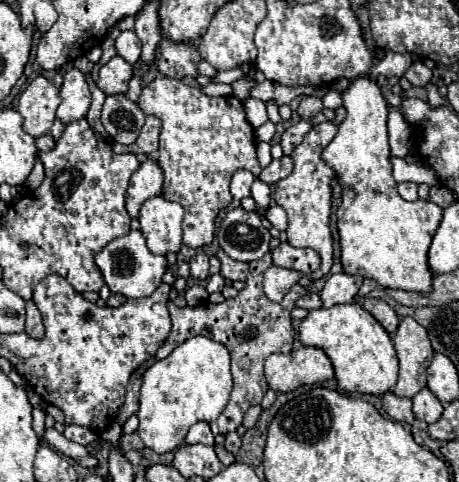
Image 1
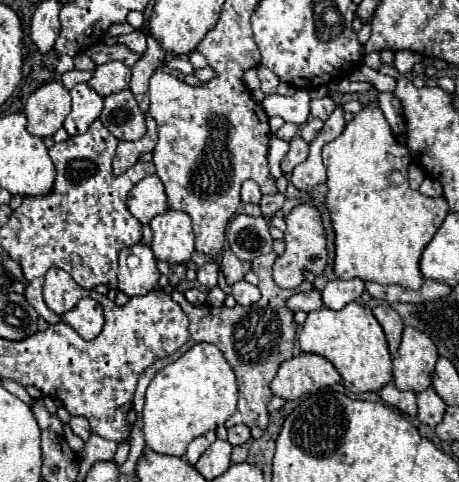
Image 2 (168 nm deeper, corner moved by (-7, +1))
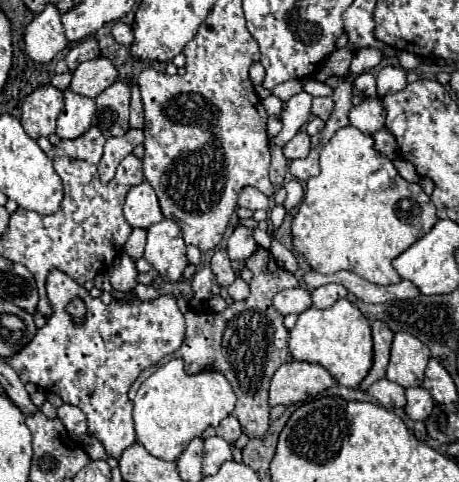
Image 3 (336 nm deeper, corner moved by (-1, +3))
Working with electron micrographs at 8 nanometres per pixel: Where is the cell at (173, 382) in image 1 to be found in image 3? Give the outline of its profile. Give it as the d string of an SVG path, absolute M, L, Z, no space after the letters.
M171 359L151 373L133 399L133 419L137 441L155 457L177 461L189 441L199 437L209 425L217 427L235 409L235 393L225 377L213 369L187 375L181 359Z

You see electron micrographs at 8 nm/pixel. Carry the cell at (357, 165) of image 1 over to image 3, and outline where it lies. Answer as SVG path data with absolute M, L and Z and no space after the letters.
M343 127L321 151L321 173L307 179L305 197L291 221L293 251L303 255L313 271L337 273L341 269L353 271L375 285L393 285L401 281L391 261L409 249L417 239L431 231L437 223L435 205L417 183L405 181L395 165L373 149L371 135L355 127Z

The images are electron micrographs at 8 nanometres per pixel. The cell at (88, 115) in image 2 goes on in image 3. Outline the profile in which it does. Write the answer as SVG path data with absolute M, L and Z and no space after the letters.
M67 89L65 107L57 119L57 135L61 139L81 137L91 127L93 115L95 115L95 101L91 97L83 97Z

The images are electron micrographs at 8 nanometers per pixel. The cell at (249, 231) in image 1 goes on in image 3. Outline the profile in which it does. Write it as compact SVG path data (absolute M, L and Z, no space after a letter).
M237 227L227 241L227 253L231 261L247 259L253 255L255 249L257 249L257 243L251 237L251 229L245 229L245 227Z

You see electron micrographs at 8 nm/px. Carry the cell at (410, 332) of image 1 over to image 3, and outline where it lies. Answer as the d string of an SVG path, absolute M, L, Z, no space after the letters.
M395 333L391 345L391 361L387 379L401 387L415 387L423 383L423 373L429 361L429 349L411 333Z

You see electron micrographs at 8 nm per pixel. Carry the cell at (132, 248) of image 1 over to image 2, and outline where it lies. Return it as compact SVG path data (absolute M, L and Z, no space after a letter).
M135 243L119 251L117 279L119 291L123 291L125 295L143 297L151 293L153 289L157 289L159 277L161 273L157 269L157 259L149 245Z

